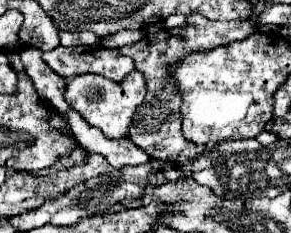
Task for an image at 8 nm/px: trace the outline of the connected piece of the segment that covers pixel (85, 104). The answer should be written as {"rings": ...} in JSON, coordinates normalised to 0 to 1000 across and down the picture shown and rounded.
{"rings":[[[454,305],[419,348],[378,348],[351,322],[268,322],[227,373],[227,433],[247,468],[261,468],[316,545],[337,545],[371,597],[419,597],[447,562],[447,528],[460,476],[502,416],[502,339],[481,305]]]}

